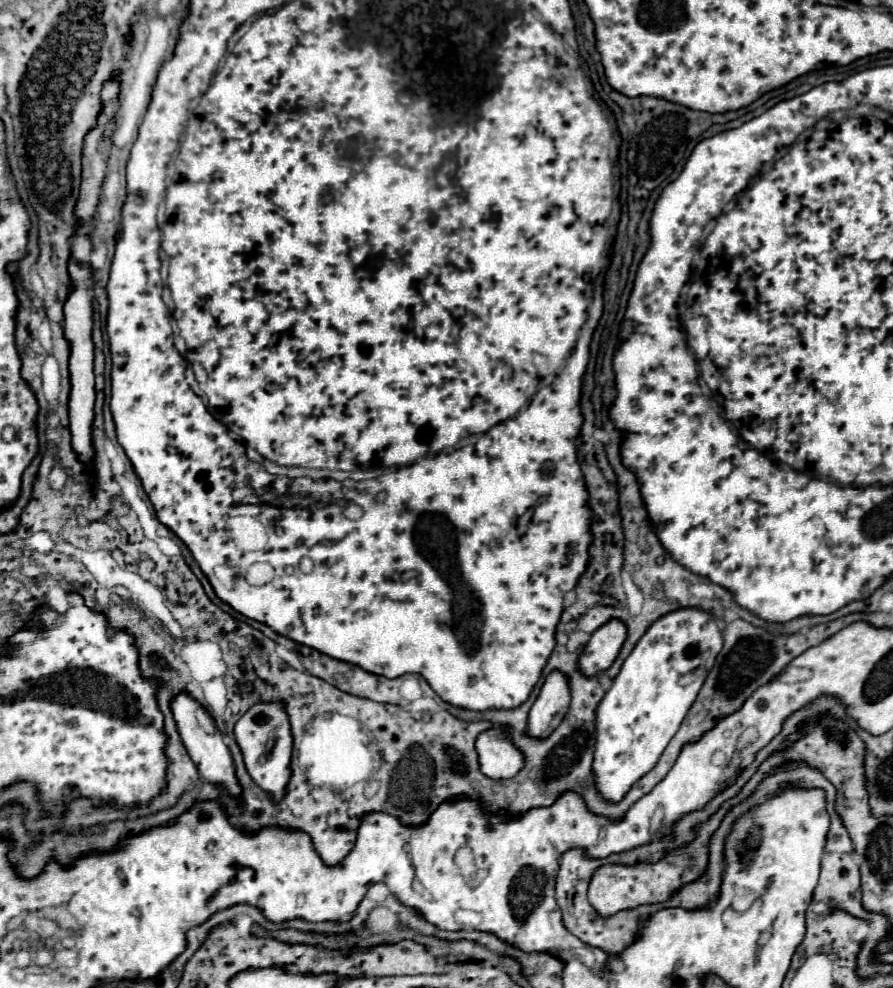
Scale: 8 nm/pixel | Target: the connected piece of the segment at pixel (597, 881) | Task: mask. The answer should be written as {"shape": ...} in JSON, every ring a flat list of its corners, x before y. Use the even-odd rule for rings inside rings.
{"shape":[[716,811,716,815,712,815,706,823,700,823,694,827,694,833,696,833,694,841,686,843,680,849,666,851,664,857,656,863,636,863,636,865,612,865,610,863,610,865,598,867,592,873,592,879,588,885,588,901,604,917,620,909,636,907,642,903,666,901,672,891,676,891,688,881,698,879,704,873,706,861,708,861,708,839,718,823,720,823,720,811]]}

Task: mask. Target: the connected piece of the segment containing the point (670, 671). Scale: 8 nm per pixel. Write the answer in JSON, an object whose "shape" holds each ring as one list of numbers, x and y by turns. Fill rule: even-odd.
{"shape":[[680,607,648,627,596,711,594,777,604,799,620,801,632,783,656,765,696,701,722,645,718,619,698,607]]}

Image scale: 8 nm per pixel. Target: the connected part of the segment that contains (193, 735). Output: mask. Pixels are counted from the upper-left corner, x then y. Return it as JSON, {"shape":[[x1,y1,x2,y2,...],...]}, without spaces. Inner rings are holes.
{"shape":[[180,691,172,697,170,701,170,709,174,713,174,721,176,721,176,727,178,727,178,733,182,737,182,743,190,755,190,759,196,763,198,771,204,775,206,781,210,783,222,783,232,795,238,795,240,793,240,787,236,783,236,773,234,773,234,765,232,765,232,755,224,743,224,737,222,733,218,731,214,719,202,709,202,705,192,697,188,695,186,691]]}

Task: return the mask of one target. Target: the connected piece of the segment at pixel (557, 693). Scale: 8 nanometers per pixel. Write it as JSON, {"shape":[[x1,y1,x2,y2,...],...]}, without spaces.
{"shape":[[552,671,542,689,538,699,534,701,528,717,528,733,534,737,548,737,552,729,562,721,564,713,570,705,570,683,568,677,560,671]]}

